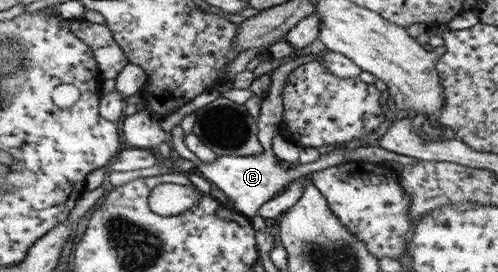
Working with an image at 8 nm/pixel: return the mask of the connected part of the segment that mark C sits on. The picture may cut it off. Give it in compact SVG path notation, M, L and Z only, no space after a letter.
M180 124L175 125L170 132L172 135L171 150L173 156L190 161L194 165L194 171L198 170L203 178L213 183L215 188L219 189L219 191L223 191L223 195L226 195L233 201L232 209L252 220L256 220L256 211L263 203L277 196L294 179L298 179L309 173L313 173L314 171L339 165L347 161L365 161L367 163L377 164L383 161L394 161L403 166L421 161L412 157L397 155L393 153L393 151L385 151L385 149L381 149L381 147L373 144L365 147L359 146L349 151L346 150L345 147L334 146L327 153L322 150L316 161L300 164L293 169L281 168L281 166L277 165L277 160L273 156L271 150L265 150L263 154L257 156L217 156L217 159L213 161L202 162L185 148L184 143L182 142L184 134Z

